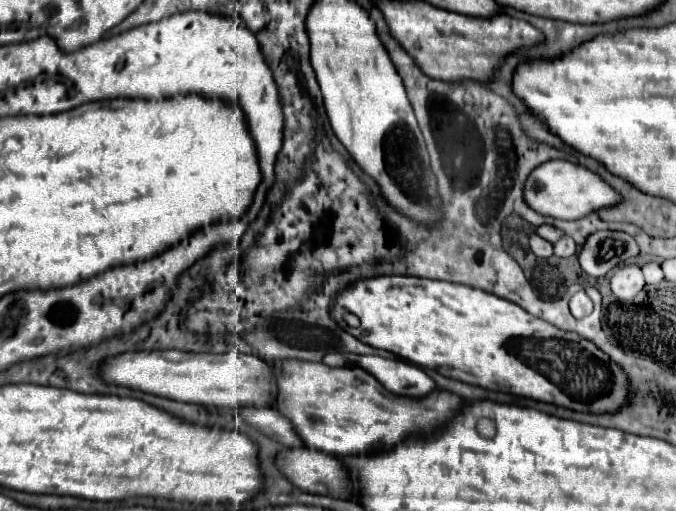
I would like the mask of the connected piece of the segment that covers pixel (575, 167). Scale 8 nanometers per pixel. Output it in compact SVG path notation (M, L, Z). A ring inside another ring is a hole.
M550 160L532 170L524 186L524 198L536 212L560 220L578 220L586 214L598 212L602 208L612 208L622 202L620 192L604 182L596 172L580 164L572 164L570 160Z

